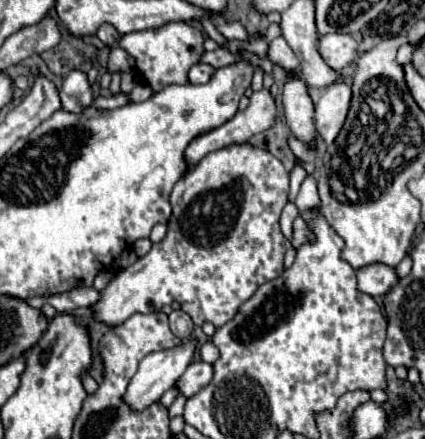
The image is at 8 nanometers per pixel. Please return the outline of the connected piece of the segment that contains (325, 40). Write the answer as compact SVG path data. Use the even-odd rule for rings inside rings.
M327 33L319 37L319 53L329 67L341 71L357 57L357 43L349 33Z

